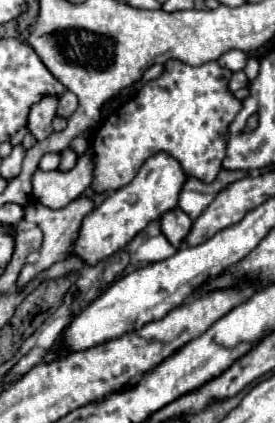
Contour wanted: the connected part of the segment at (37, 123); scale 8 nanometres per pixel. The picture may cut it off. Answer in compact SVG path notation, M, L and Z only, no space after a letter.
M44 96L40 102L36 102L30 108L28 114L28 128L36 140L44 140L50 136L52 130L52 120L56 118L56 106L58 106L58 96Z

